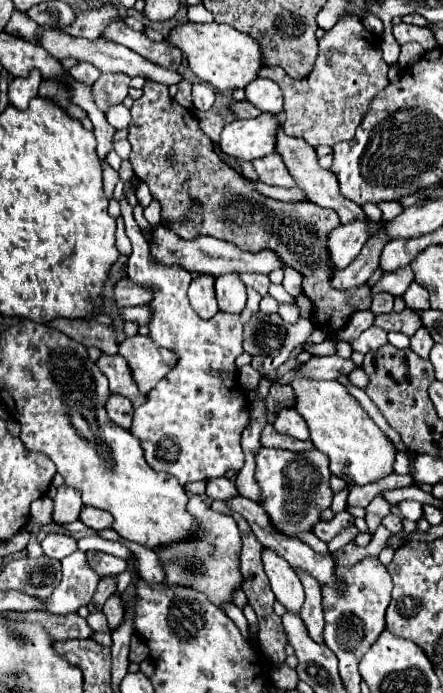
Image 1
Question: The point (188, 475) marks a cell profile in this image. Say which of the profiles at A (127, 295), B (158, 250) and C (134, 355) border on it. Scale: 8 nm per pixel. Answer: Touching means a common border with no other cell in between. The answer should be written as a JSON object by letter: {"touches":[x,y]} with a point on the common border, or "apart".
{"A":{"touches":[141,288]},"B":{"touches":[163,265]},"C":{"touches":[169,350]}}

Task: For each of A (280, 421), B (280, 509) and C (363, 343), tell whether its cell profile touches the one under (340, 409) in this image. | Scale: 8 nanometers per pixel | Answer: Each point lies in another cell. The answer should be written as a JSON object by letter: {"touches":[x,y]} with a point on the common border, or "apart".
{"A":{"touches":[302,418]},"B":{"touches":[327,458]},"C":"apart"}

